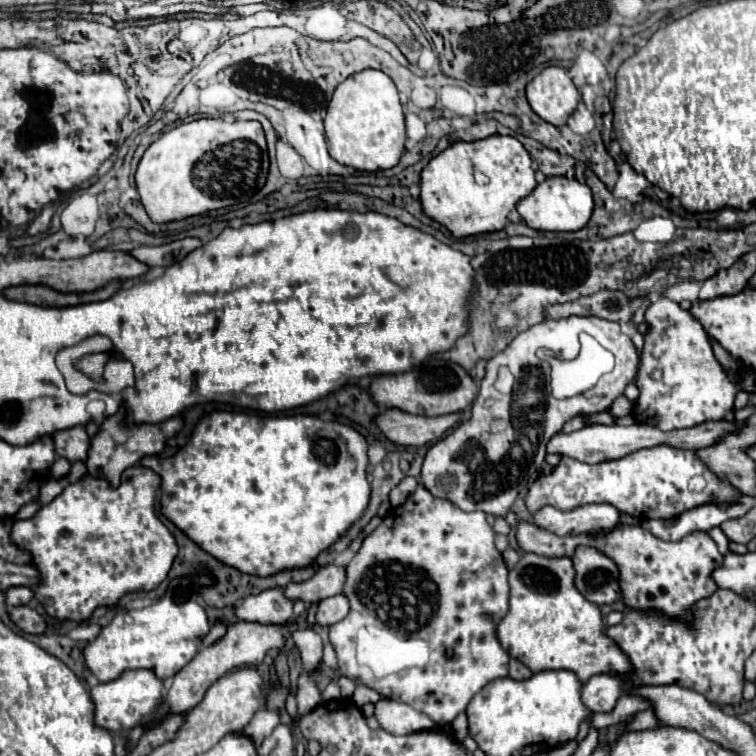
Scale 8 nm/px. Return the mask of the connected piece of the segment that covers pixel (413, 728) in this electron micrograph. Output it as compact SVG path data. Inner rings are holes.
M381 698L375 704L375 718L383 730L397 736L435 728L435 722L425 714L417 712L413 706L397 700L389 700L389 698Z

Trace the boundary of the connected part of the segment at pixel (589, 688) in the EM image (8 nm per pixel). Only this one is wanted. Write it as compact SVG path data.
M593 676L583 684L583 702L591 712L611 712L621 696L621 682L615 676Z

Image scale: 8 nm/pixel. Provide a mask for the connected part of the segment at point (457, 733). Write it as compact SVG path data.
M462 712L451 723L452 734L455 740L461 742L468 735L468 720L466 712Z

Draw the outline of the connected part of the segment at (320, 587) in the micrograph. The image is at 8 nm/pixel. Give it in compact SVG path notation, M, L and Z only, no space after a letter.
M325 566L311 580L299 584L287 584L283 596L289 600L303 600L305 604L317 604L329 596L341 594L345 582L345 568Z

